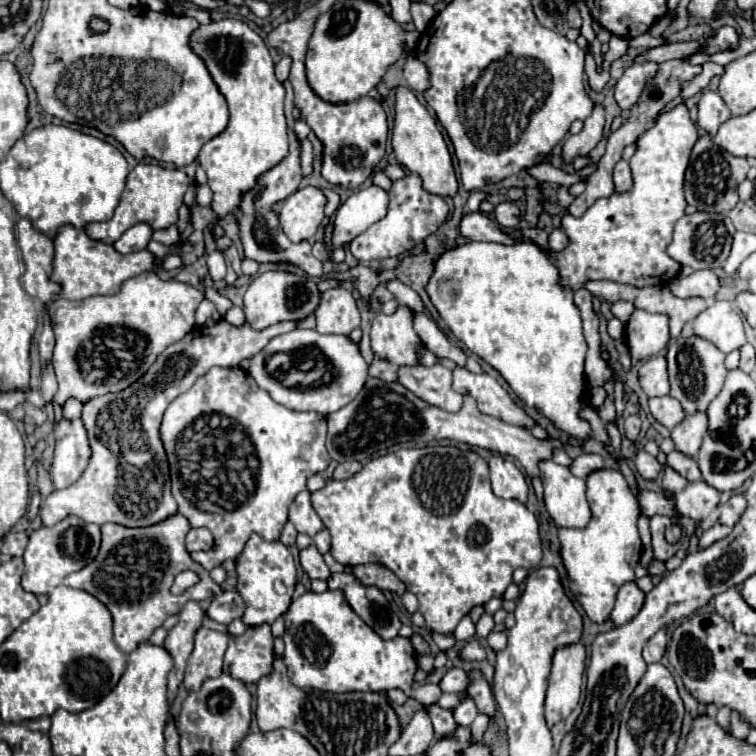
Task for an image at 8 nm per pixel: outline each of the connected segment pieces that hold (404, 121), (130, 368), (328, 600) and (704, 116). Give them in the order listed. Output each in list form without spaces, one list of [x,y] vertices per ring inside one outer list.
[[[398,86],[396,100],[394,100],[394,114],[396,116],[394,116],[394,130],[392,130],[392,148],[396,160],[410,172],[420,174],[424,182],[424,190],[428,190],[430,194],[454,196],[458,190],[458,182],[452,166],[452,156],[446,148],[442,132],[436,126],[436,120],[430,116],[426,106],[418,102],[416,94],[410,88]]]
[[[144,272],[136,278],[126,280],[118,290],[118,294],[114,296],[90,296],[84,300],[64,300],[64,298],[54,300],[48,308],[56,336],[52,364],[58,378],[58,392],[54,394],[54,402],[58,402],[60,406],[68,398],[88,402],[90,398],[108,392],[126,390],[130,384],[134,384],[138,378],[146,374],[146,370],[156,362],[158,354],[166,350],[166,346],[182,340],[194,328],[194,312],[202,300],[204,292],[176,280],[164,282],[156,276],[156,272]]]
[[[326,590],[322,594],[306,592],[290,604],[284,618],[284,662],[294,686],[328,692],[388,692],[398,688],[406,696],[410,694],[418,668],[410,638],[396,636],[392,640],[382,640],[348,606],[340,590]]]
[[[704,92],[698,102],[698,126],[710,136],[718,132],[718,126],[730,118],[730,110],[718,92]]]

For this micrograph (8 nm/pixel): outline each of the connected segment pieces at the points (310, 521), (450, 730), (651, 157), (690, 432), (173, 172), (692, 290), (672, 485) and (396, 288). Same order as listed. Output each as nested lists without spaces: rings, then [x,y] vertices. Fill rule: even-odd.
[[[304,490],[300,492],[294,502],[290,504],[290,512],[288,512],[288,520],[296,526],[298,532],[314,536],[316,532],[320,532],[322,520],[318,518],[318,514],[314,514],[314,508],[310,506],[310,492]]]
[[[432,704],[430,706],[430,718],[434,724],[434,740],[448,738],[456,732],[458,724],[454,722],[454,716],[450,710],[442,710],[438,704]]]
[[[686,104],[674,106],[660,114],[654,128],[638,136],[636,152],[630,158],[634,176],[630,192],[614,192],[608,198],[600,198],[580,218],[562,216],[562,228],[570,244],[562,252],[550,254],[550,258],[558,266],[566,288],[578,290],[586,280],[614,280],[642,288],[646,284],[666,284],[680,272],[680,264],[666,254],[666,246],[670,244],[676,220],[686,210],[682,186],[696,140],[696,124],[690,120]]]
[[[698,412],[692,416],[686,416],[674,430],[672,430],[672,442],[676,446],[678,452],[696,458],[702,438],[706,434],[708,426],[706,426],[706,412]]]
[[[136,164],[128,174],[126,190],[122,194],[122,200],[114,216],[108,222],[90,222],[88,226],[84,226],[84,232],[92,240],[114,244],[136,222],[144,222],[152,230],[168,228],[178,222],[178,208],[182,206],[182,196],[188,190],[188,184],[190,184],[190,178],[186,176],[184,170],[162,168],[158,164]]]
[[[696,270],[684,278],[676,276],[668,286],[670,286],[670,292],[678,298],[700,296],[700,298],[712,300],[720,288],[720,282],[712,270]]]
[[[664,468],[662,484],[664,484],[664,490],[666,490],[668,494],[676,494],[676,492],[680,492],[680,490],[688,484],[688,480],[682,478],[676,470],[672,470],[672,468]]]
[[[392,280],[392,282],[388,282],[386,288],[396,296],[396,300],[398,300],[402,306],[408,306],[408,308],[414,310],[414,312],[422,312],[422,310],[424,310],[420,296],[418,296],[412,288],[404,286],[400,280]]]

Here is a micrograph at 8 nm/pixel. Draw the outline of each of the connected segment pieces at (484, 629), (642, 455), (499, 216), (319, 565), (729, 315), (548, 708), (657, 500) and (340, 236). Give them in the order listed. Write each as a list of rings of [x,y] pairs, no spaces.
[[[482,614],[480,620],[476,622],[476,636],[478,638],[486,638],[490,632],[494,630],[494,620],[490,614]]]
[[[638,450],[634,466],[636,466],[638,474],[646,480],[656,480],[658,474],[662,472],[662,466],[658,464],[658,460],[654,456],[650,456],[646,450]]]
[[[500,202],[496,208],[494,208],[494,216],[496,216],[496,222],[504,228],[514,228],[520,220],[520,210],[514,202]]]
[[[308,546],[308,548],[300,550],[300,564],[310,578],[328,580],[328,576],[330,576],[330,570],[328,570],[322,554],[316,550],[316,546]]]
[[[714,302],[692,322],[694,334],[712,342],[724,354],[738,350],[746,344],[744,324],[740,310],[732,302]]]
[[[582,642],[556,650],[544,704],[544,716],[550,728],[568,718],[568,714],[576,708],[580,698],[584,660],[586,648]]]
[[[640,490],[640,506],[642,506],[642,512],[644,512],[646,516],[654,516],[654,514],[676,516],[674,498],[670,498],[668,494],[658,494],[658,492]]]
[[[368,186],[352,196],[336,210],[332,220],[332,248],[342,248],[350,244],[368,226],[386,216],[388,194],[378,186]]]

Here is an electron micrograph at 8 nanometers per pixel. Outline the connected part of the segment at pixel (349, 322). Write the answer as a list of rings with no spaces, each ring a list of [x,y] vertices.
[[[346,288],[326,290],[316,310],[316,322],[320,334],[350,334],[360,326],[360,312],[356,300]]]

